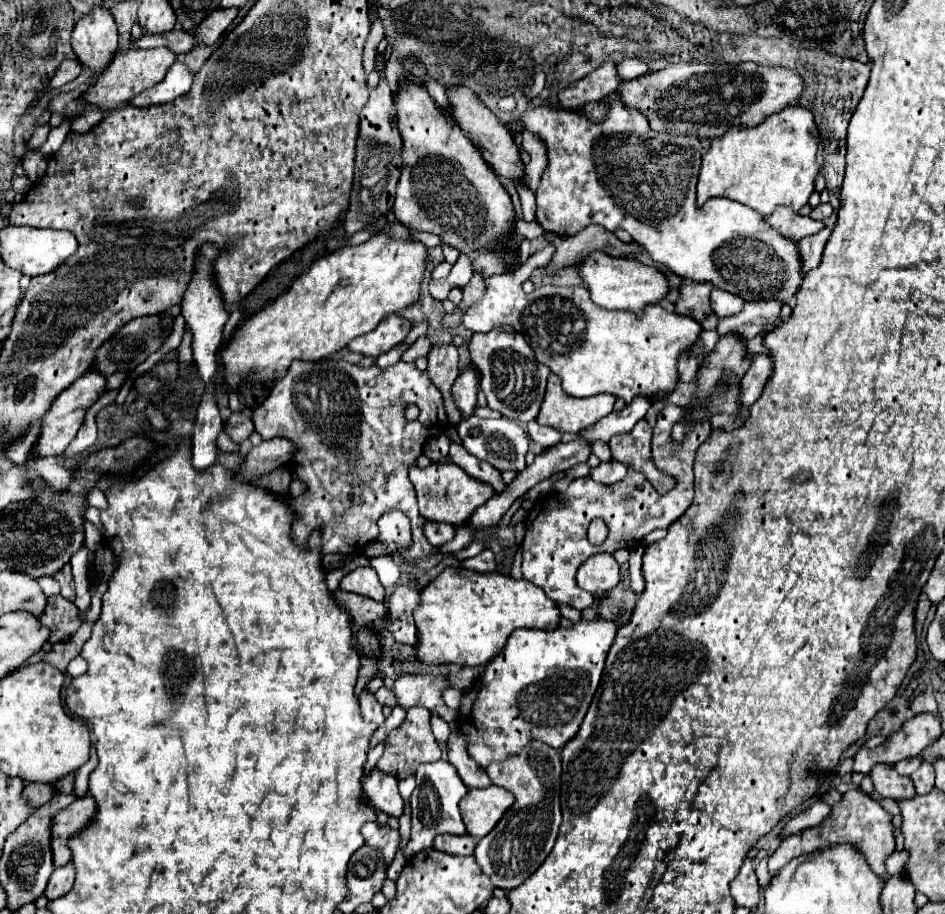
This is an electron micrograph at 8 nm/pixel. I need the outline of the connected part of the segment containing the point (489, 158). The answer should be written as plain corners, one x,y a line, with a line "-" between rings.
456,88
448,92
448,100
452,104
452,116
454,120
460,124
460,128
464,130
464,134
472,140
472,144
480,150
482,158
488,162
488,166
498,174
504,176
508,180
516,180
520,178
526,184
526,172
524,172
524,164
520,162
520,148
514,144
512,134
506,130
504,124
500,124
500,120
488,110
484,108
484,104
476,98
476,94
472,94
472,90
466,88

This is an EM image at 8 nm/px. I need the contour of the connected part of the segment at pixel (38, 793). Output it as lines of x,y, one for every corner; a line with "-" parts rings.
26,782
24,786
24,796
32,802
34,808
42,806
44,802
48,802
48,798
52,798
52,794
56,792
56,786
50,782

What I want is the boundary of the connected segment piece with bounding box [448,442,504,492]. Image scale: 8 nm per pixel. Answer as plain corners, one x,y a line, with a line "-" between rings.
451,442
448,460
450,462
456,462
456,466
460,466
462,470
466,470
472,478
478,478
478,480
482,480
486,484
492,484
496,492
504,490
504,482
502,482
498,470
494,466
490,466
488,462
478,460
476,456
468,454
459,443

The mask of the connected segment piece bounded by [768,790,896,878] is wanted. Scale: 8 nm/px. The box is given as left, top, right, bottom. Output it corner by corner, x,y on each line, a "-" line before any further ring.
848,790
844,794
842,802
838,802
832,808
832,818
822,822
820,826
786,838
778,846
778,850
772,852
772,856
768,858
768,870
770,870
770,874
778,874
784,868
784,864
788,864
792,858
798,858
798,854
810,854
810,852
822,850
822,848
830,848
830,846
840,844
840,842
848,842
854,848
858,848
864,854
870,870
874,870
876,876
880,876
880,878
888,876
886,860
888,860
888,854
892,854
896,850
894,848
892,816
876,800
864,796
860,790

